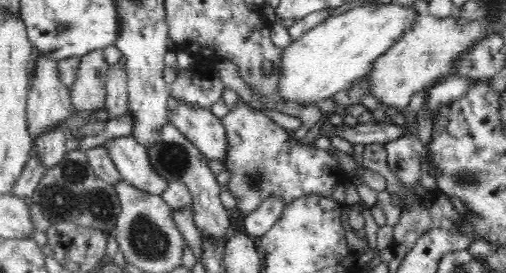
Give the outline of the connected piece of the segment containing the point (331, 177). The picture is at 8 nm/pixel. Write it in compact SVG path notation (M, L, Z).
M240 102L221 118L227 132L227 156L225 168L229 171L228 190L236 198L236 208L247 216L269 197L279 197L285 206L293 199L317 193L332 198L331 192L338 184L351 182L351 178L341 169L337 155L327 150L320 150L313 144L304 145L298 141L289 142L289 132L270 120L264 113L253 109L247 103Z

